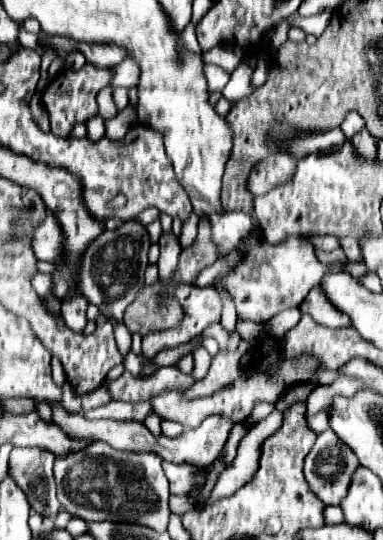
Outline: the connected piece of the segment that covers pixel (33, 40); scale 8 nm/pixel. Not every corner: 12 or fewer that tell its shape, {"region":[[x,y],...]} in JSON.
{"region":[[20,24],[20,46],[38,48],[38,36],[26,32]]}

